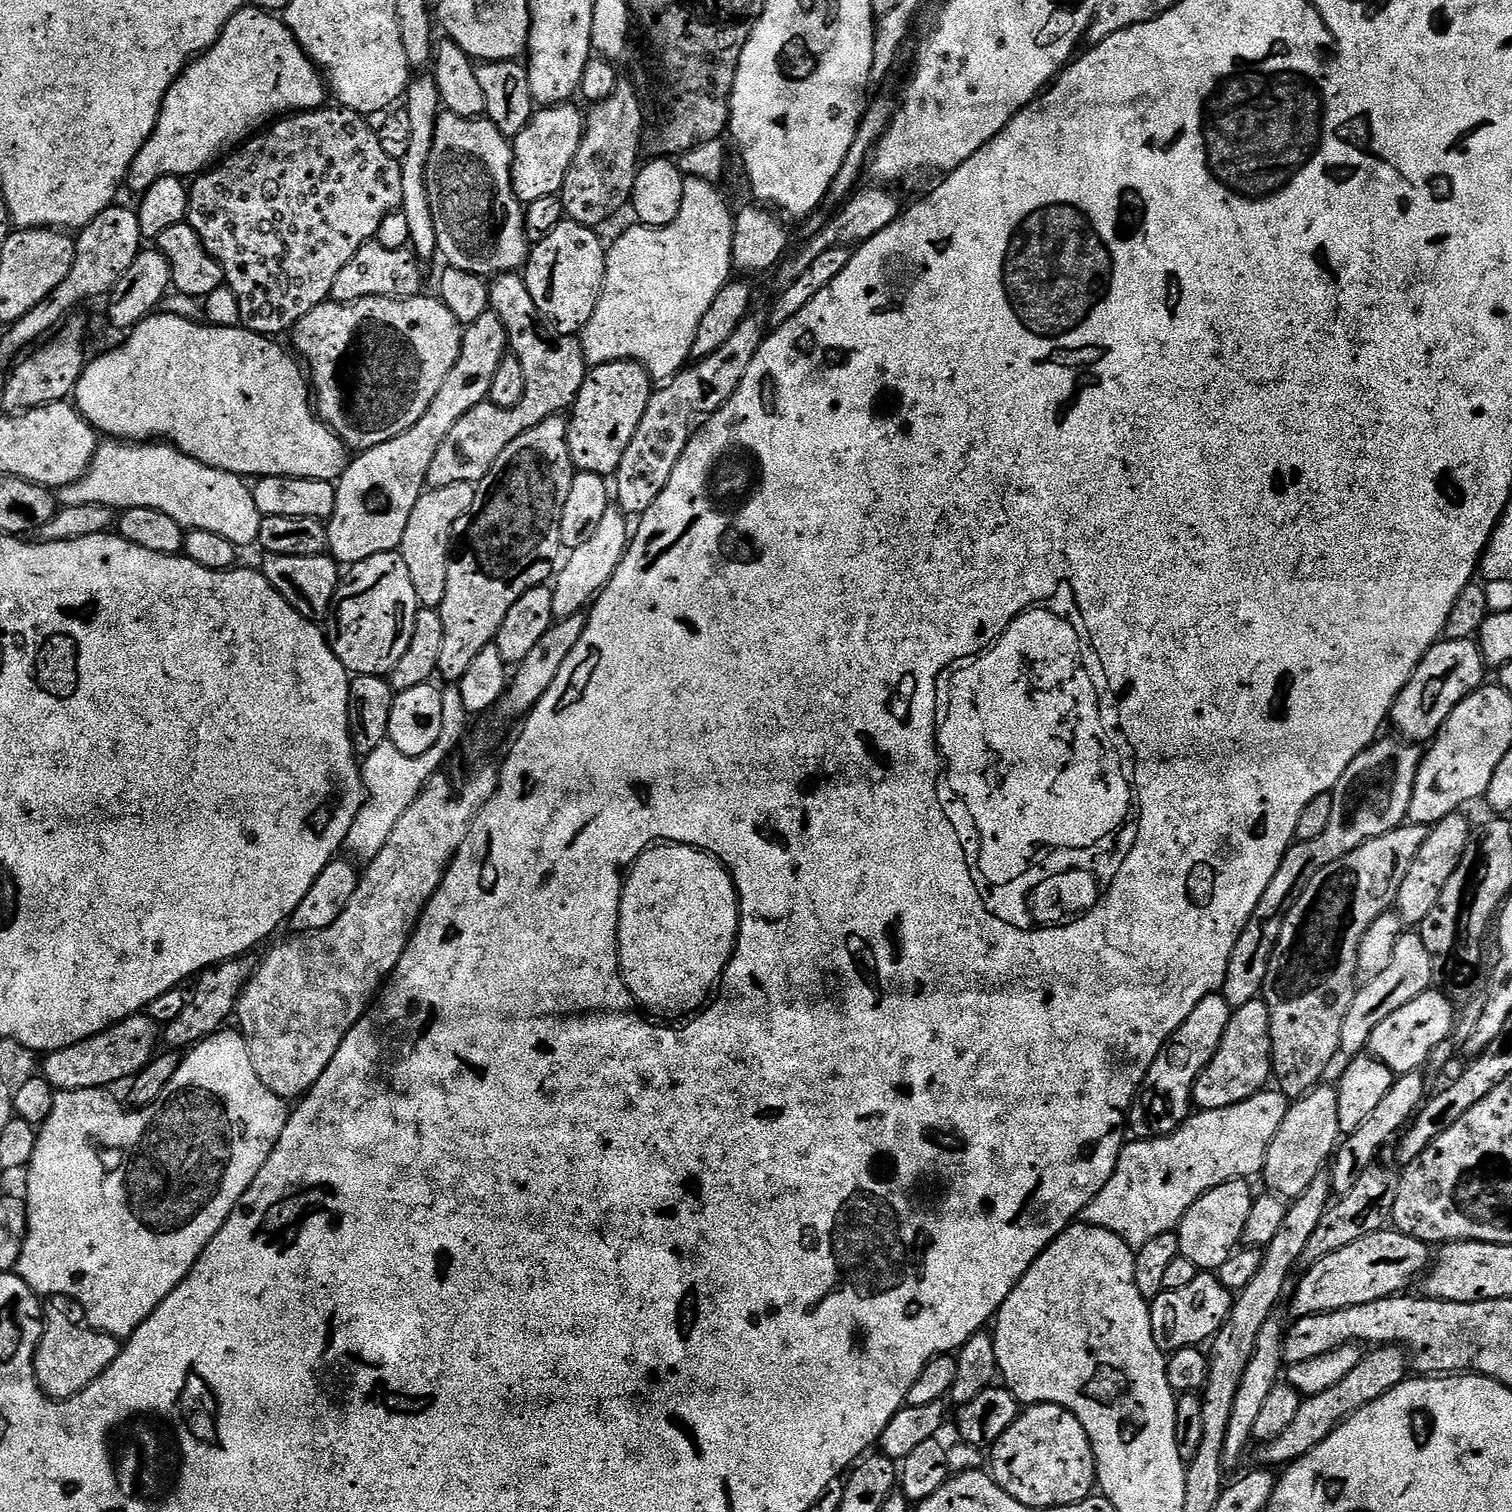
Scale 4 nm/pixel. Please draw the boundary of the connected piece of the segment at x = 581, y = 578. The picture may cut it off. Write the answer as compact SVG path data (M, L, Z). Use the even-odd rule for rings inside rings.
M611 507L606 509L605 512L603 509L599 513L596 523L592 526L592 531L585 535L583 542L578 547L567 553L568 561L566 561L566 556L555 573L551 589L556 620L570 618L574 614L584 612L600 595L600 591L610 582L614 570L618 570L624 553L628 551L630 543L629 517L621 512L619 507Z

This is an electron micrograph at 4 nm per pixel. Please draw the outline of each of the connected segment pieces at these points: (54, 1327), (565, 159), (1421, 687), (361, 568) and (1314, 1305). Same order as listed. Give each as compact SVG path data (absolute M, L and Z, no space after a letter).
M56 1312L53 1316L51 1313L44 1325L40 1345L36 1348L36 1377L40 1383L40 1389L54 1400L68 1400L82 1390L86 1390L86 1386L90 1386L94 1378L102 1375L110 1366L110 1362L114 1362L114 1358L118 1358L120 1353L122 1344L117 1337L105 1332L97 1332L95 1328L89 1328L83 1323L80 1324L75 1324L64 1312Z
M569 102L537 107L530 122L526 122L526 126L511 141L512 185L521 204L527 206L538 198L555 196L564 187L566 174L584 137L586 116L574 105L575 103Z
M1441 639L1425 654L1402 694L1398 694L1392 707L1391 727L1396 727L1400 731L1397 733L1409 742L1431 741L1439 734L1446 718L1450 718L1454 706L1485 683L1484 672L1484 655L1475 639Z
M399 551L374 554L374 558L353 564L343 573L336 601L326 621L328 644L349 673L387 677L394 666L398 666L402 654L406 654L406 646L410 646L410 637L414 634L414 618L420 607L422 605L418 594L414 594L414 582L410 582L410 570Z
M1381 1230L1350 1242L1334 1254L1326 1254L1322 1262L1314 1262L1303 1273L1292 1296L1292 1316L1317 1316L1366 1302L1378 1302L1387 1296L1403 1293L1419 1281L1430 1267L1429 1245L1395 1230Z

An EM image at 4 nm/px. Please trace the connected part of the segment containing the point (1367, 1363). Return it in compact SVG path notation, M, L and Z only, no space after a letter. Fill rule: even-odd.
M1399 1344L1376 1346L1365 1351L1360 1357L1358 1366L1354 1366L1354 1370L1350 1370L1350 1374L1346 1374L1346 1378L1342 1378L1342 1382L1330 1386L1330 1390L1322 1390L1322 1394L1305 1396L1301 1399L1298 1406L1298 1418L1294 1418L1292 1425L1276 1440L1269 1440L1263 1445L1265 1460L1263 1463L1268 1466L1276 1466L1272 1464L1287 1466L1293 1460L1310 1454L1310 1450L1314 1450L1314 1446L1318 1446L1318 1442L1326 1442L1326 1438L1330 1438L1332 1431L1343 1420L1350 1419L1354 1413L1362 1410L1362 1406L1382 1398L1382 1394L1386 1394L1390 1390L1394 1390L1394 1386L1409 1379L1409 1376L1410 1356Z

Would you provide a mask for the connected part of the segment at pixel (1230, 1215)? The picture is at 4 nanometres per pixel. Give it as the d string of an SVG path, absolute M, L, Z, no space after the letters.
M1247 1179L1231 1180L1222 1186L1214 1186L1180 1220L1175 1229L1180 1243L1180 1254L1190 1258L1197 1270L1218 1270L1226 1258L1230 1258L1242 1244L1242 1230L1246 1230L1246 1221L1250 1215L1250 1206L1254 1191Z

